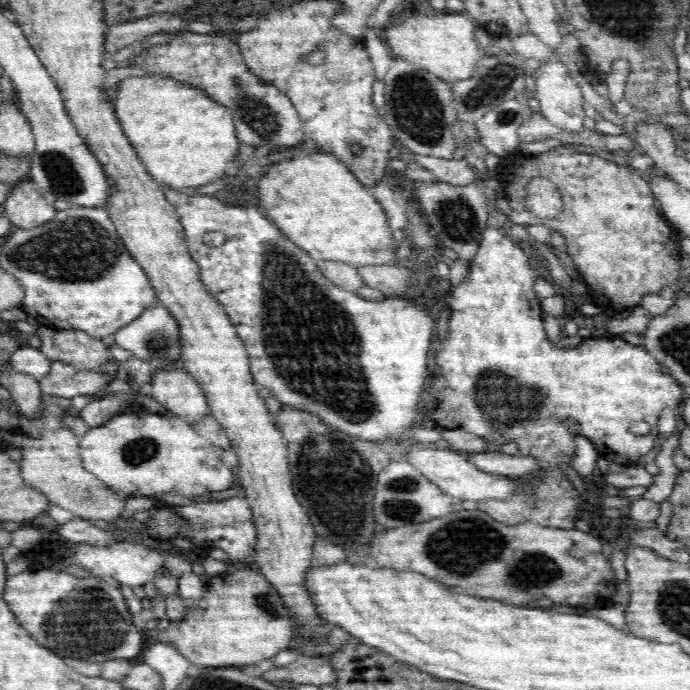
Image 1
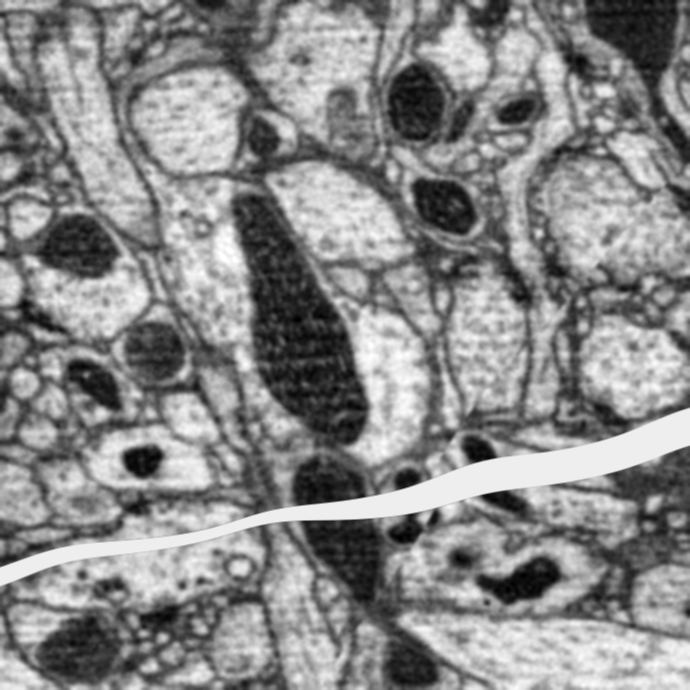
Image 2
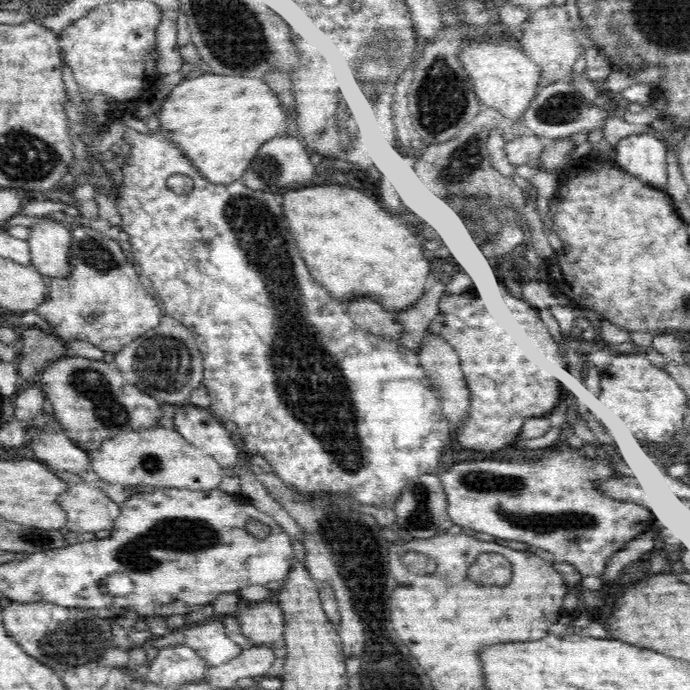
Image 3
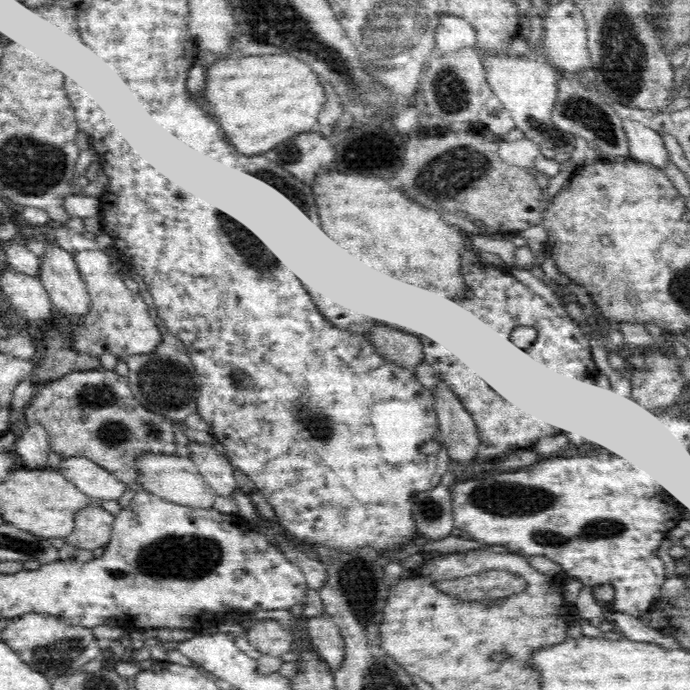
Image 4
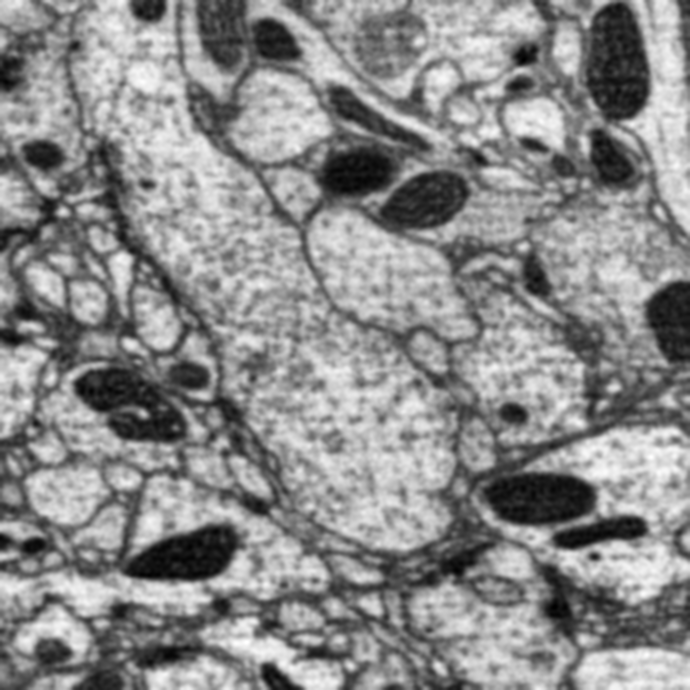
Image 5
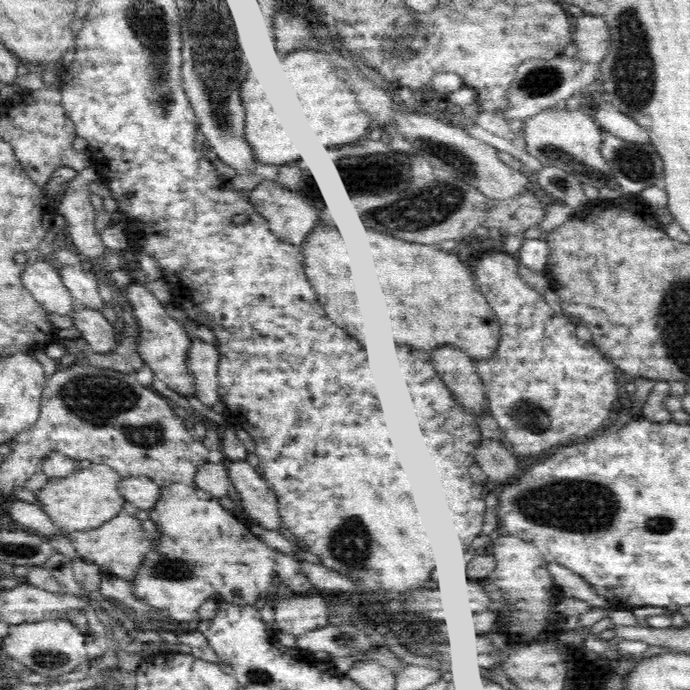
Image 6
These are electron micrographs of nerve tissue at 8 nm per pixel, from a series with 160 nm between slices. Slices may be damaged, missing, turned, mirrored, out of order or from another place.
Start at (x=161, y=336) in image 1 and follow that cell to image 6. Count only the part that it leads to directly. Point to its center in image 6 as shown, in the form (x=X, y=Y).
(x=203, y=360)

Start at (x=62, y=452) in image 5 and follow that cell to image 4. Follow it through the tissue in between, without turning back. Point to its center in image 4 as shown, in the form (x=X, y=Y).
(x=32, y=451)

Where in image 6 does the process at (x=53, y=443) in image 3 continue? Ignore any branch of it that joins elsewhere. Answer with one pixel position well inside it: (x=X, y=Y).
(x=142, y=492)

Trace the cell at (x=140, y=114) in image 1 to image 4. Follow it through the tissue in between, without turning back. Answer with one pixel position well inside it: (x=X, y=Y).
(x=262, y=101)

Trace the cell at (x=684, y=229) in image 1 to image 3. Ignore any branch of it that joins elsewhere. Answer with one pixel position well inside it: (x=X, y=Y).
(x=647, y=157)

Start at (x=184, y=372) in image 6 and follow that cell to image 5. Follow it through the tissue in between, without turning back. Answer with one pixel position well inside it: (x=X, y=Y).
(x=154, y=320)

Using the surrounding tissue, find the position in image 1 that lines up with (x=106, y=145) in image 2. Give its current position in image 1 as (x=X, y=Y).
(x=116, y=149)

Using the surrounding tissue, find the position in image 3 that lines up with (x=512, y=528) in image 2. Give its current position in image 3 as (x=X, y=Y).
(x=492, y=533)

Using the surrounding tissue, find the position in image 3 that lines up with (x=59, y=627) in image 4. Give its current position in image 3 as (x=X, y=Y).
(x=60, y=621)

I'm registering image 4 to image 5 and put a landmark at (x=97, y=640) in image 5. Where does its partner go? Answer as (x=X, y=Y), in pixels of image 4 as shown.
(x=89, y=651)

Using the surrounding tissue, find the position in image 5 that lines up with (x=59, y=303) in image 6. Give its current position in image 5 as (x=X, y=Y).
(x=70, y=299)

